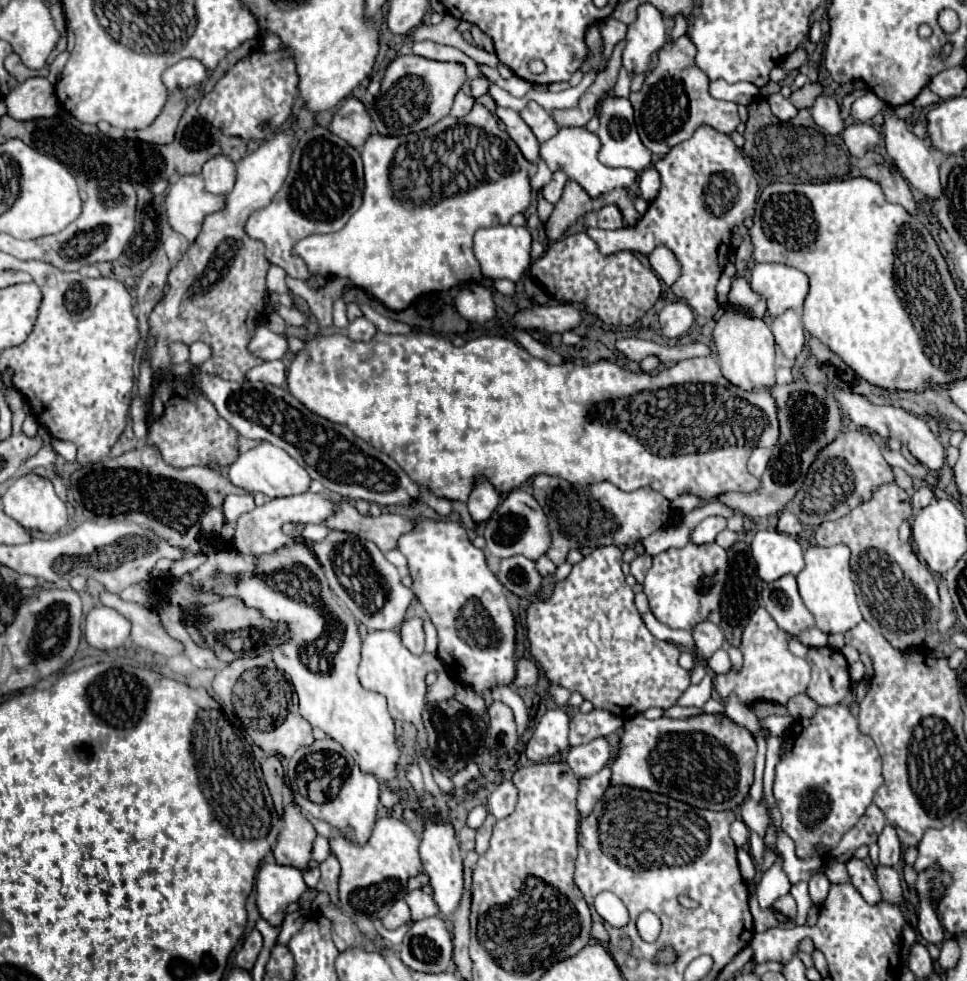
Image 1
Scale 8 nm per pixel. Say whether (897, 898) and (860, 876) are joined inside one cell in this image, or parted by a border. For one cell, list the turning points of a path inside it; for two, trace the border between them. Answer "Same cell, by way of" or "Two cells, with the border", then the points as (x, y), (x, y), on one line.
Two cells, with the border (872, 868), (875, 880), (877, 881), (879, 888), (881, 889), (881, 894), (884, 903)

